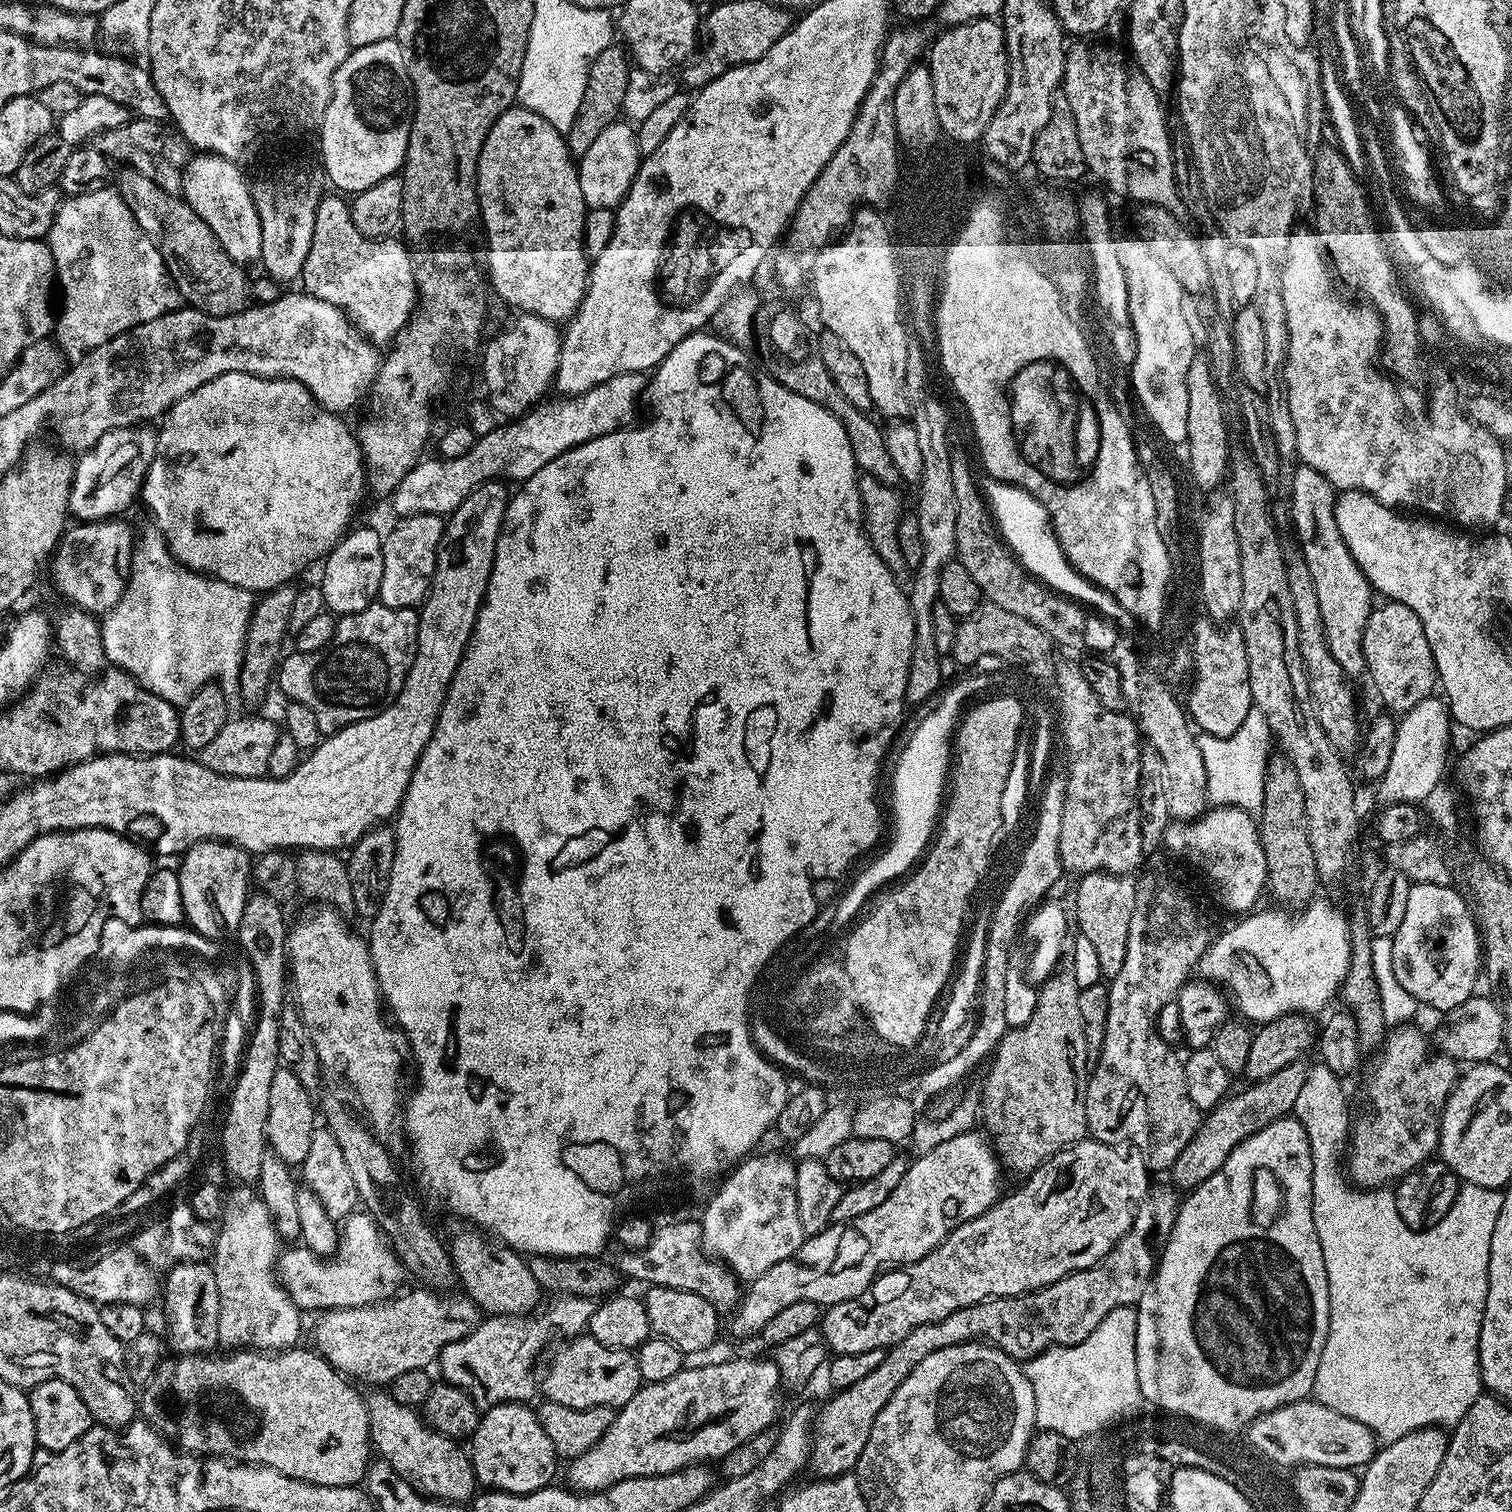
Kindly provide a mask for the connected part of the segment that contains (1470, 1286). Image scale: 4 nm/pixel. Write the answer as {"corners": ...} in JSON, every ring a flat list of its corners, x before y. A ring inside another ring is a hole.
{"corners":[[1312,1066,1309,1067,1308,1077,1302,1085,1302,1090,1298,1093,1298,1102,1294,1109,1296,1119,1302,1122,1302,1126,1308,1135,1310,1142,1310,1150,1312,1151,1312,1209,1314,1210,1314,1230,1318,1230,1318,1242,1322,1242,1322,1258,1326,1262,1326,1278,1328,1279,1328,1293,1330,1294,1330,1322,1328,1323,1328,1337,1326,1338,1326,1346,1322,1350,1322,1358,1318,1362,1318,1374,1314,1378,1314,1386,1312,1387,1314,1399,1319,1404,1330,1406,1330,1410,1338,1410,1338,1414,1346,1414,1346,1418,1354,1418,1354,1422,1362,1422,1362,1426,1369,1428,1376,1436,1377,1441,1391,1442,1402,1438,1411,1432,1417,1432,1419,1428,1431,1428,1433,1426,1445,1430,1451,1430,1456,1427,1457,1422,1464,1417,1466,1410,1470,1410,1470,1406,1474,1406,1474,1402,1482,1395,1482,1385,1480,1383,1480,1359,1478,1358,1478,1342,1482,1334,1482,1314,1486,1310,1486,1290,1488,1289,1488,1267,1490,1266,1490,1238,1494,1238,1494,1226,1498,1223,1498,1214,1502,1214,1502,1202,1504,1201,1503,1191,1499,1188,1487,1188,1486,1186,1474,1186,1473,1184,1461,1183,1458,1194,1454,1198,1454,1206,1450,1206,1450,1210,1446,1210,1446,1218,1442,1218,1442,1222,1438,1222,1433,1228,1417,1230,1406,1226,1406,1222,1402,1222,1402,1218,1398,1214,1398,1206,1396,1205,1396,1193,1391,1187,1382,1188,1357,1188,1346,1179,1345,1173,1342,1171,1342,1157,1346,1152,1346,1145,1350,1139,1350,1116,1348,1120,1348,1100,1344,1097,1344,1088,1341,1077,1326,1067]]}

